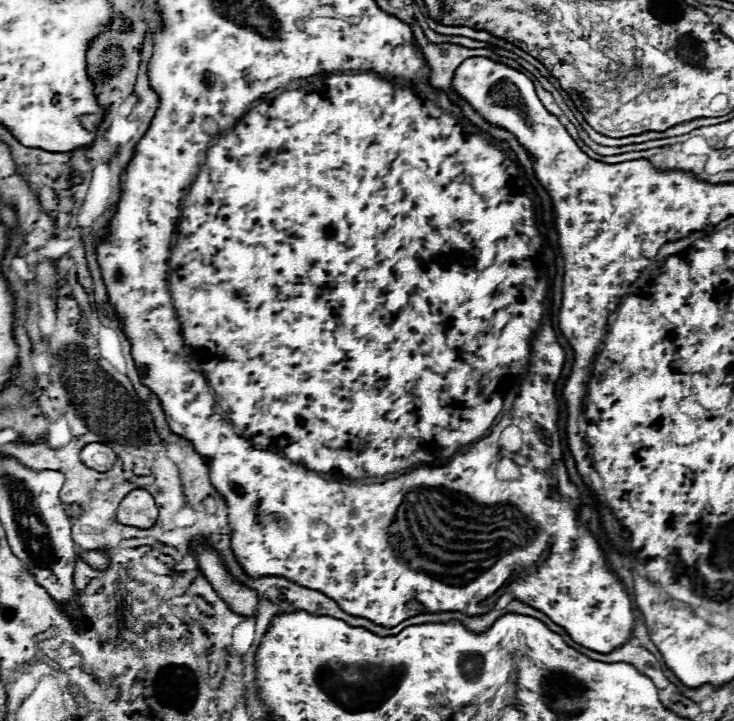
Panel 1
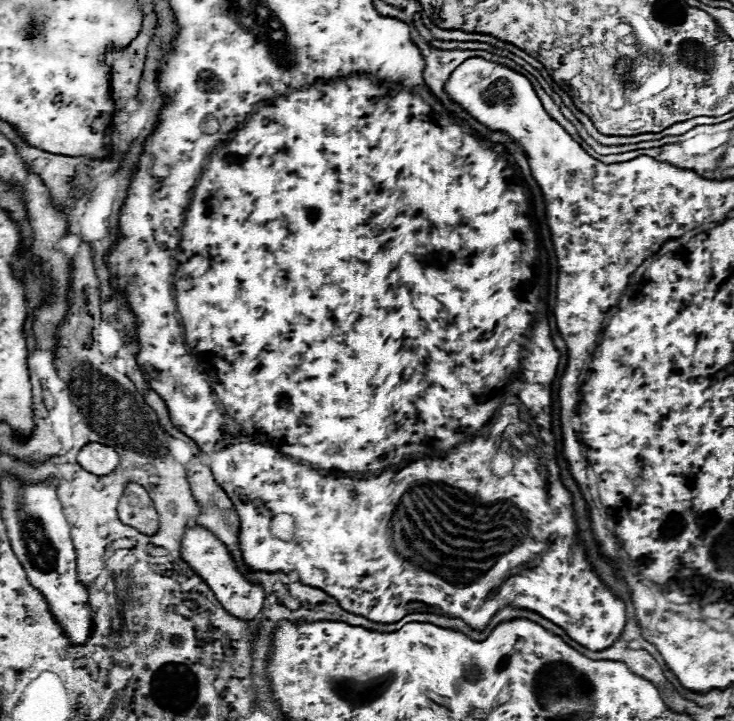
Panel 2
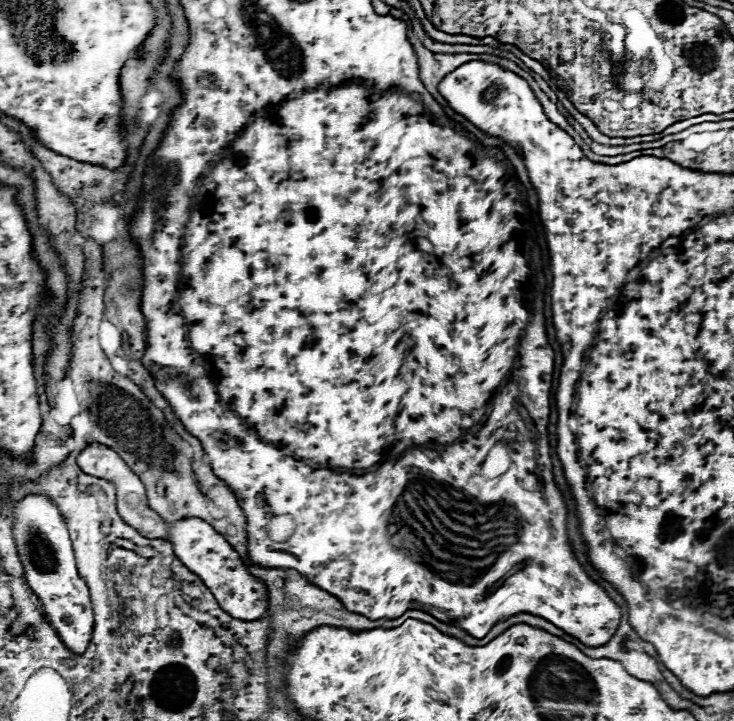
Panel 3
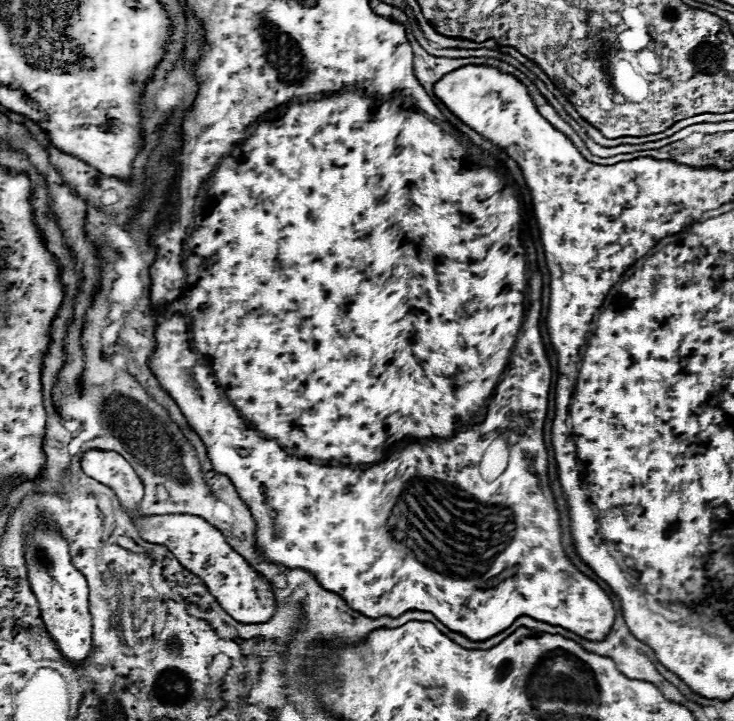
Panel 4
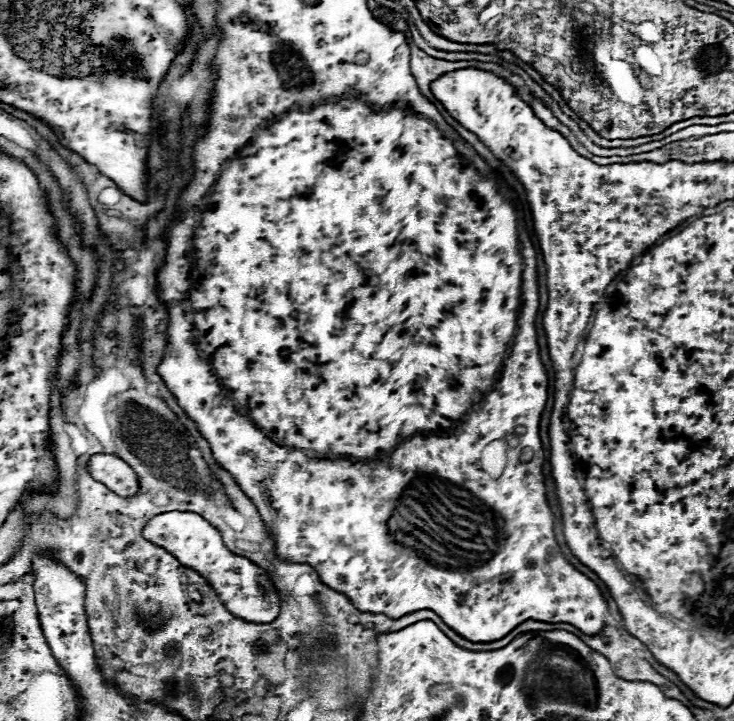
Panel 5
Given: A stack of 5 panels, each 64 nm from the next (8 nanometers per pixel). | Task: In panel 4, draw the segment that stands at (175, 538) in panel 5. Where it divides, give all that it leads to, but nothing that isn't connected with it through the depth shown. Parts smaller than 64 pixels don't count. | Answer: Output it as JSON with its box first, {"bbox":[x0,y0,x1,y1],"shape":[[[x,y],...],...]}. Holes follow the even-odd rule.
{"bbox":[132,514,276,622],"shape":[[[178,514],[178,516],[132,516],[132,522],[140,526],[140,536],[152,544],[164,544],[184,568],[192,574],[200,576],[208,586],[210,594],[220,602],[220,606],[234,618],[234,620],[250,620],[250,622],[266,622],[276,612],[272,586],[268,580],[250,568],[250,564],[234,552],[228,542],[224,540],[222,532],[216,530],[200,516],[192,514]]]}

